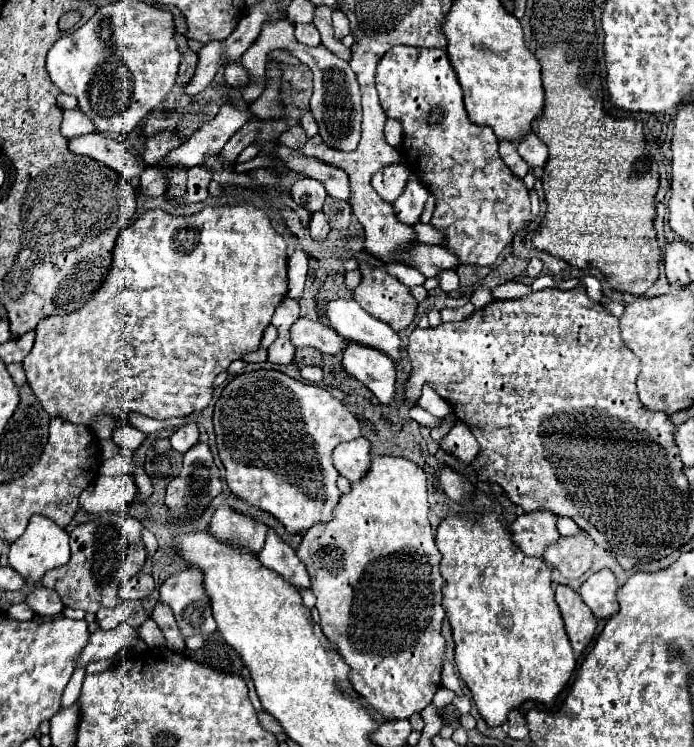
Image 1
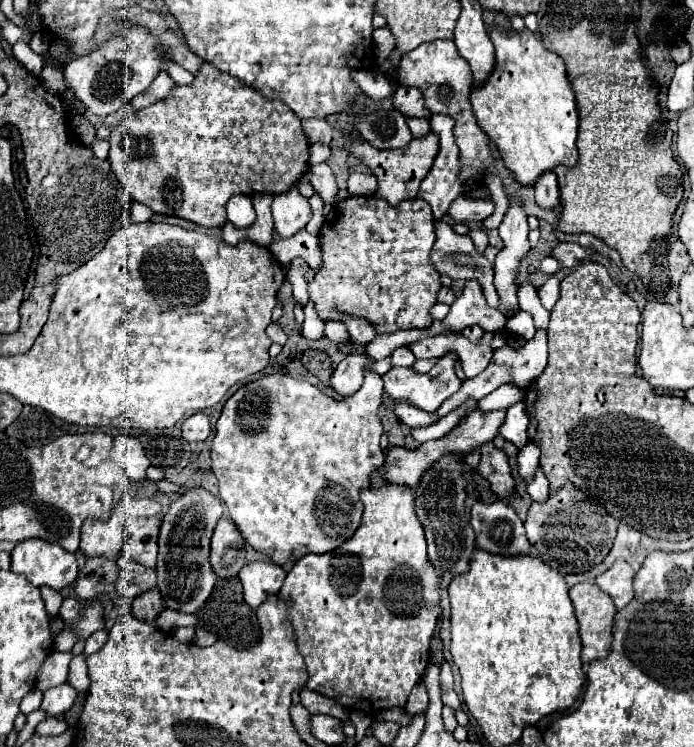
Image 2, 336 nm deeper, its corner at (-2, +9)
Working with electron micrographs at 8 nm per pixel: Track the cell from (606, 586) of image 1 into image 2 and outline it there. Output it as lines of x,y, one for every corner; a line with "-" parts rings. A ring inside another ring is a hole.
616,561
608,571
596,577
596,585
612,597
618,611
624,609
634,597
632,581
634,581
634,569
626,561

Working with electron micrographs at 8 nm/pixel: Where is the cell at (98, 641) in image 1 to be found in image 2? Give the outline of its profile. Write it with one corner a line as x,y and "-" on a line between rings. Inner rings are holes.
68,683
52,687
52,689
46,689
44,691
44,699
42,699
38,709
44,711
48,717
56,717
60,713
66,713
72,707
76,695
78,693

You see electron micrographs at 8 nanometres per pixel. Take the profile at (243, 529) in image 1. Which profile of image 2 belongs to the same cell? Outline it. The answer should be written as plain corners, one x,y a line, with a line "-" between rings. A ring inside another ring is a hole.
254,561
246,563
238,575
244,585
244,601
250,605
250,609
256,611
270,595
280,591
286,571
274,563

